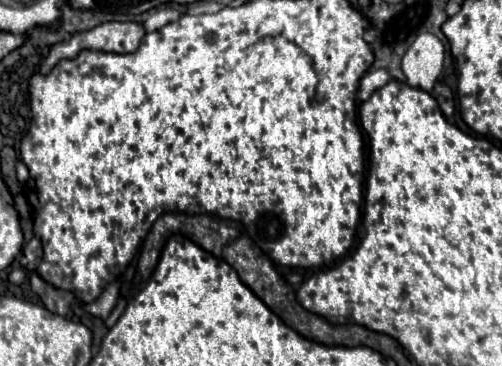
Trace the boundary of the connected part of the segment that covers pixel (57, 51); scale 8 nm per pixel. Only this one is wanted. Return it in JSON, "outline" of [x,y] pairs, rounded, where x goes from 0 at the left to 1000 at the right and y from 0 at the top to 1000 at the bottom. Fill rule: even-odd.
{"outline":[[[209,60],[169,87],[149,87],[137,115],[118,115],[102,131],[82,175],[82,202],[98,202],[118,164],[149,158],[161,137],[205,137],[253,148],[277,131],[289,77],[277,60]]]}

